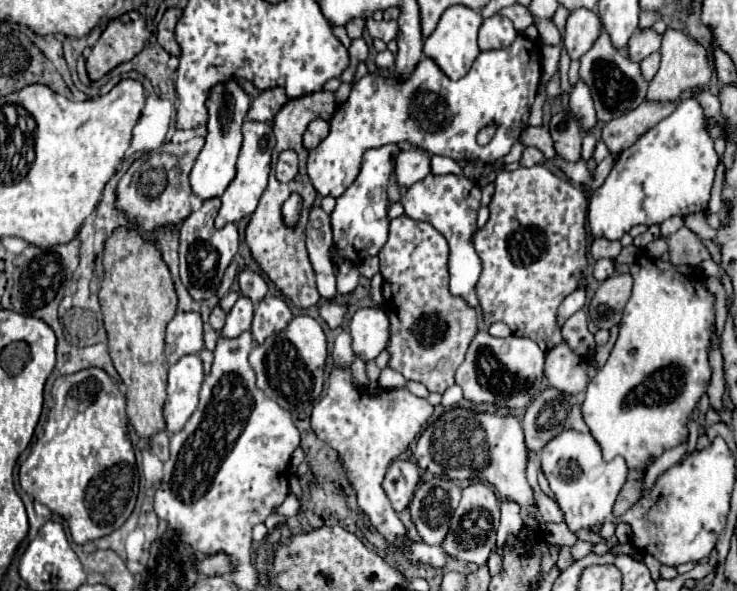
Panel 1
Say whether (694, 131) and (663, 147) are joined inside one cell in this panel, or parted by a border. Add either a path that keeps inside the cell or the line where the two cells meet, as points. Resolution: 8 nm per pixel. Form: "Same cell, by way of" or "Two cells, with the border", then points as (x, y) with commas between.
Same cell, by way of (685, 147)

